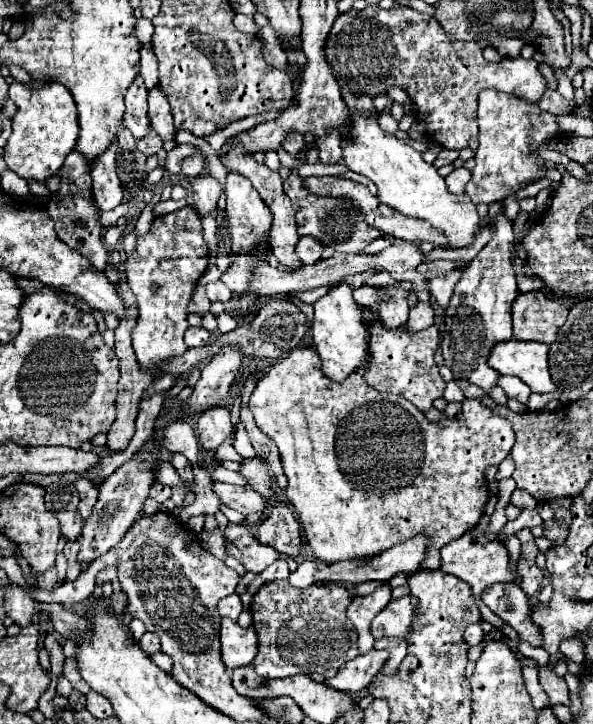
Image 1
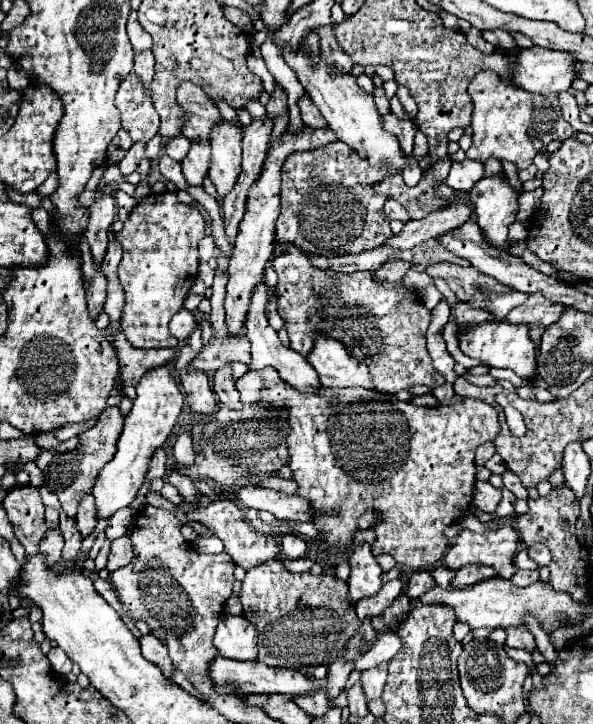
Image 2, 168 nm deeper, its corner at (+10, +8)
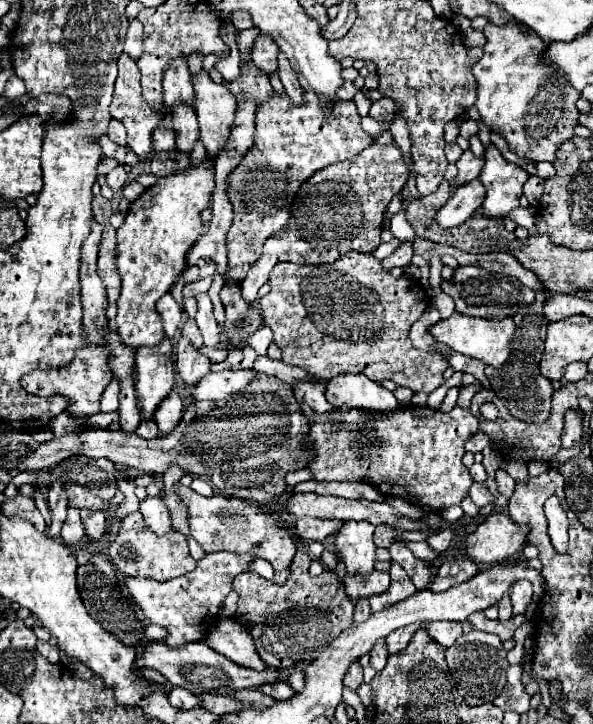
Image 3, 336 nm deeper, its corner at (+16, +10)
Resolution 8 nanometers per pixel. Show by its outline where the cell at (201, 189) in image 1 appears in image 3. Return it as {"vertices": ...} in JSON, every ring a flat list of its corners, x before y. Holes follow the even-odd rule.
{"vertices":[[178,105,170,115,174,123,174,133,176,133,176,149,188,153,200,137,198,125,196,125,196,113,190,105]]}

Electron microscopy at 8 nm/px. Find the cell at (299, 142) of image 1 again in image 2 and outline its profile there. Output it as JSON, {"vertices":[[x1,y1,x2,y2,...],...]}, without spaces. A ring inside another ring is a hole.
{"vertices":[[276,87,276,91,270,95,270,101,266,103,266,117,276,119,286,111,286,93]]}

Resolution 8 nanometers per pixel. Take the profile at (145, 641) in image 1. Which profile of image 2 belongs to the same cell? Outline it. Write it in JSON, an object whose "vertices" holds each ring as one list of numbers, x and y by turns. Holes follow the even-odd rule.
{"vertices":[[152,633,142,635,142,637,140,637,140,645,142,645,142,655,144,655,148,661,156,663,156,665,162,669,162,673,170,679,170,677,172,677,172,661,170,661,170,657,168,657,166,647,164,647]]}

